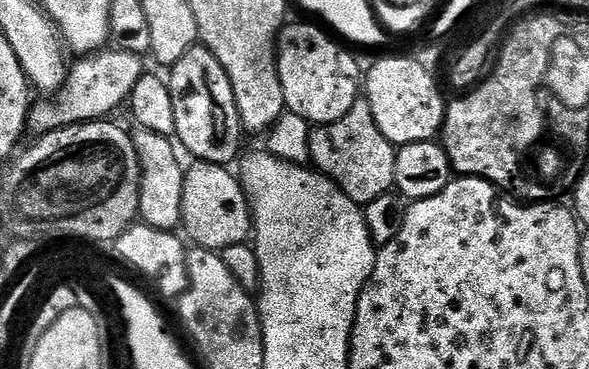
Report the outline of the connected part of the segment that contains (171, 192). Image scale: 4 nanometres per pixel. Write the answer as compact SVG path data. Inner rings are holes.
M141 126L136 130L131 133L131 137L140 159L139 219L158 230L170 232L179 229L182 224L182 190L186 171L185 165L180 165L181 153L177 145L162 133Z

